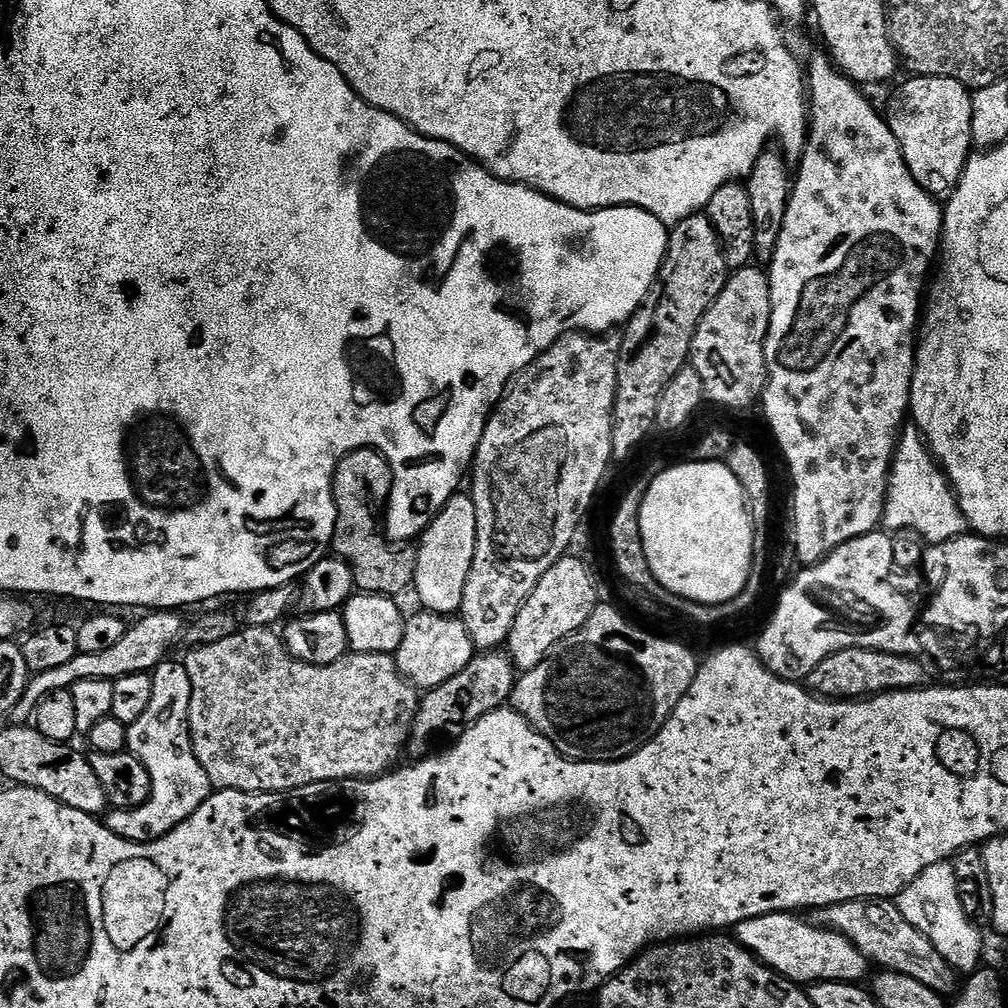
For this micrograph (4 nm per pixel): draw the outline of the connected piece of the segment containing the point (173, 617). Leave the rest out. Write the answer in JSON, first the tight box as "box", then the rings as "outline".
{"box":[14,610,186,721],"outline":[[[152,610],[147,614],[141,615],[137,624],[133,623],[126,634],[118,642],[118,646],[113,646],[110,650],[101,650],[98,654],[86,654],[81,652],[66,666],[58,666],[58,670],[46,670],[45,672],[35,673],[29,679],[28,688],[22,694],[14,713],[17,721],[24,720],[35,713],[37,706],[44,701],[45,696],[71,689],[73,684],[80,680],[98,678],[99,680],[117,680],[126,674],[151,673],[169,655],[168,652],[177,643],[181,643],[186,627],[186,620],[183,620],[181,613],[176,610]]]}

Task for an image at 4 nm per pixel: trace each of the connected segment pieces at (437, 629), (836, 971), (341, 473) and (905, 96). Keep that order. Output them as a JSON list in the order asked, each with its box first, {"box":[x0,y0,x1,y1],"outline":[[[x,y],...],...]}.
[{"box":[394,610,474,690],"outline":[[[420,610],[417,616],[409,615],[405,619],[402,646],[398,646],[394,655],[404,679],[417,689],[427,690],[442,686],[442,682],[466,670],[474,655],[474,645],[463,619],[455,615],[439,616],[437,612]]]},{"box":[734,912,870,986],"outline":[[[771,912],[758,918],[744,920],[736,925],[734,939],[748,952],[754,953],[767,968],[775,970],[801,986],[825,984],[839,980],[842,984],[863,981],[870,961],[860,953],[858,946],[831,928],[821,928],[815,922],[803,920],[803,915],[791,912]]]},{"box":[331,448,416,598],"outline":[[[360,448],[340,459],[332,493],[336,503],[336,525],[331,551],[350,566],[356,588],[369,596],[400,598],[416,583],[416,552],[389,540],[382,521],[392,493],[392,466],[374,448]]]},{"box":[886,75,974,198],"outline":[[[913,75],[912,80],[908,80],[900,89],[896,92],[896,97],[892,100],[892,105],[889,106],[888,112],[886,108],[886,119],[890,130],[894,134],[894,138],[898,138],[900,143],[900,149],[904,155],[904,161],[906,162],[910,171],[914,174],[916,181],[923,186],[923,188],[930,193],[931,196],[937,198],[951,197],[952,193],[956,191],[956,185],[960,183],[964,168],[967,166],[970,157],[973,155],[974,141],[972,139],[972,110],[974,107],[973,93],[962,82],[958,82],[954,78],[942,78],[941,76],[918,76]]]}]

